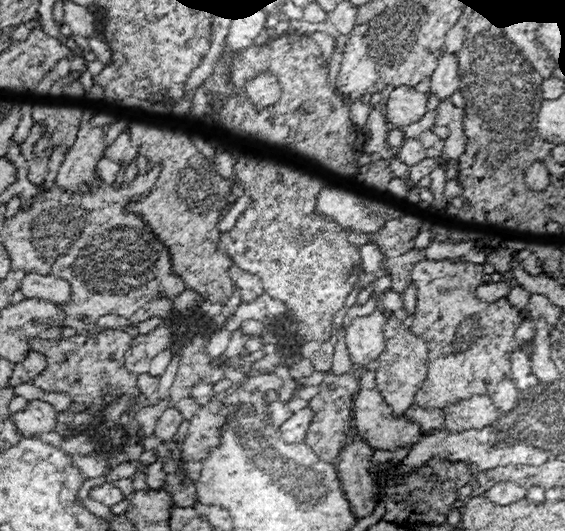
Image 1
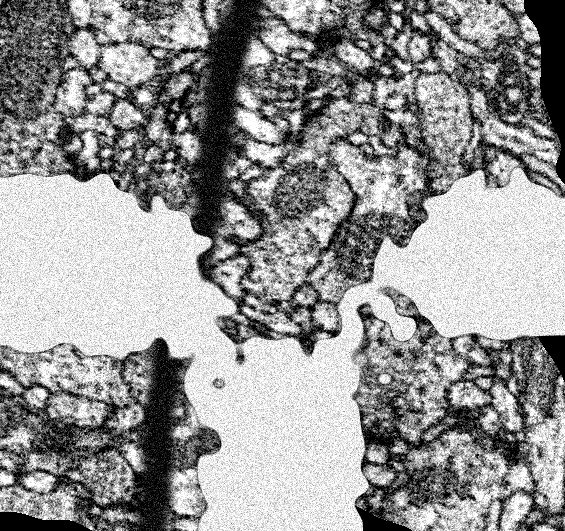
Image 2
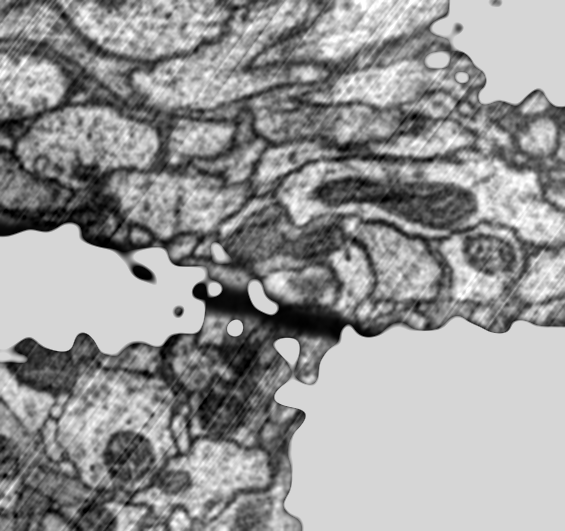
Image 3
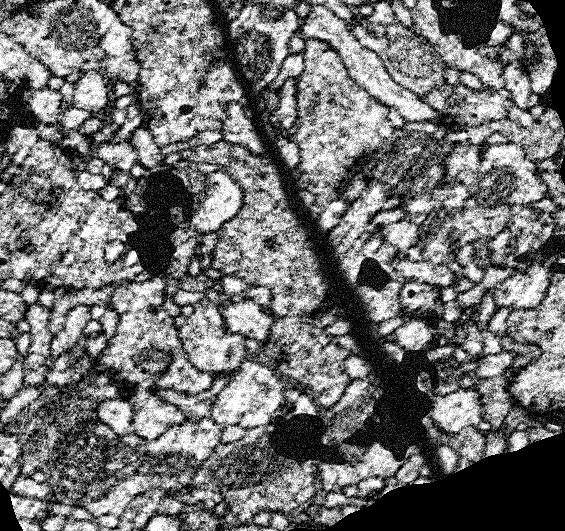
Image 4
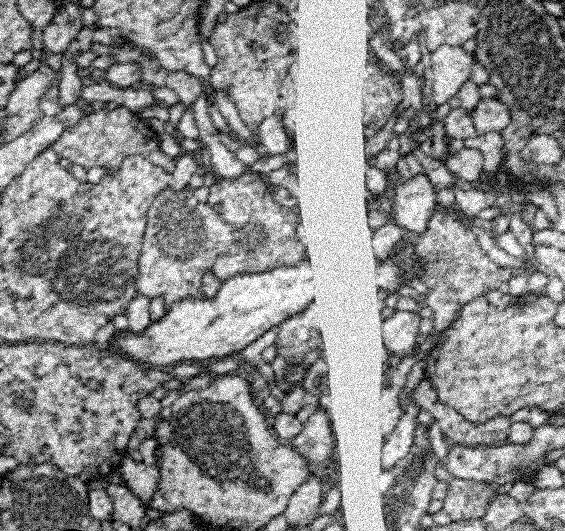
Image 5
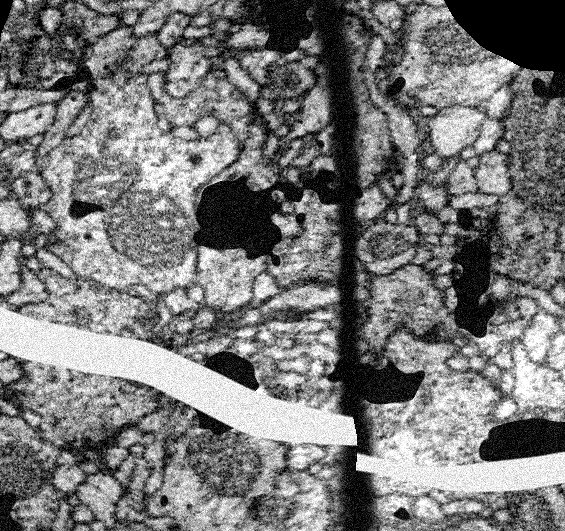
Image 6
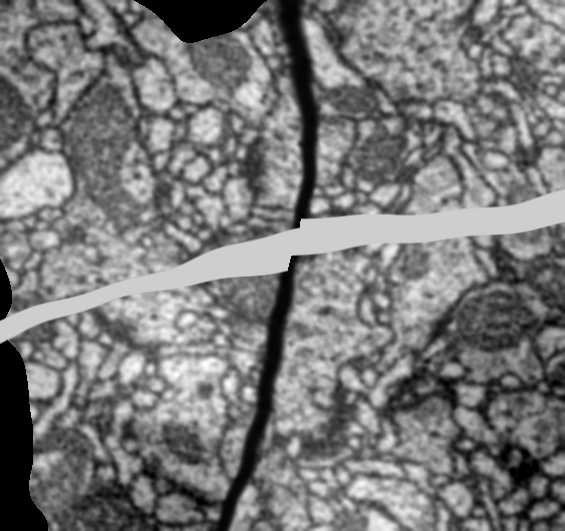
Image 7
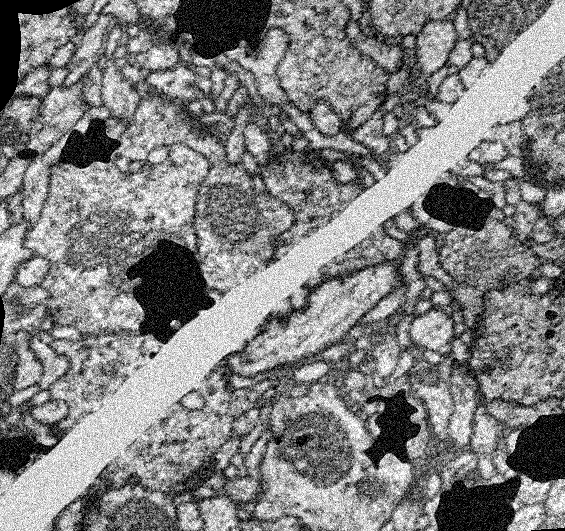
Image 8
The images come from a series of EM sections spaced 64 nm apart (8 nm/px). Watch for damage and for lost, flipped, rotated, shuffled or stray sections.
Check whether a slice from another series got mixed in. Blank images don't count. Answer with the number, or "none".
3

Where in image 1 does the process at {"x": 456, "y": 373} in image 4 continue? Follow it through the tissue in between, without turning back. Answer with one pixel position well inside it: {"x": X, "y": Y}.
{"x": 154, "y": 478}

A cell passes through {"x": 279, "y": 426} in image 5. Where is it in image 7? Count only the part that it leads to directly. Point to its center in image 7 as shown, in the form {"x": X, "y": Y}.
{"x": 320, "y": 512}

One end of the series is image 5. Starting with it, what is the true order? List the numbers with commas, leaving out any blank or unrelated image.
5, 8, 6, 2, 1, 7, 4

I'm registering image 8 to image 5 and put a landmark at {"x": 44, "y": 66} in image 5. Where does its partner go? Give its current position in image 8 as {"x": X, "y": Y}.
{"x": 89, "y": 56}

